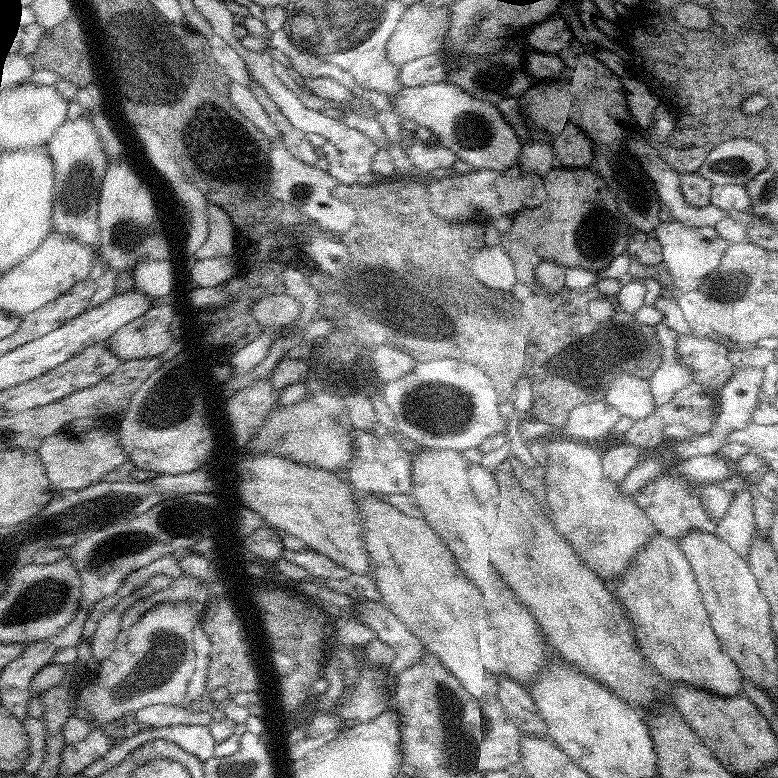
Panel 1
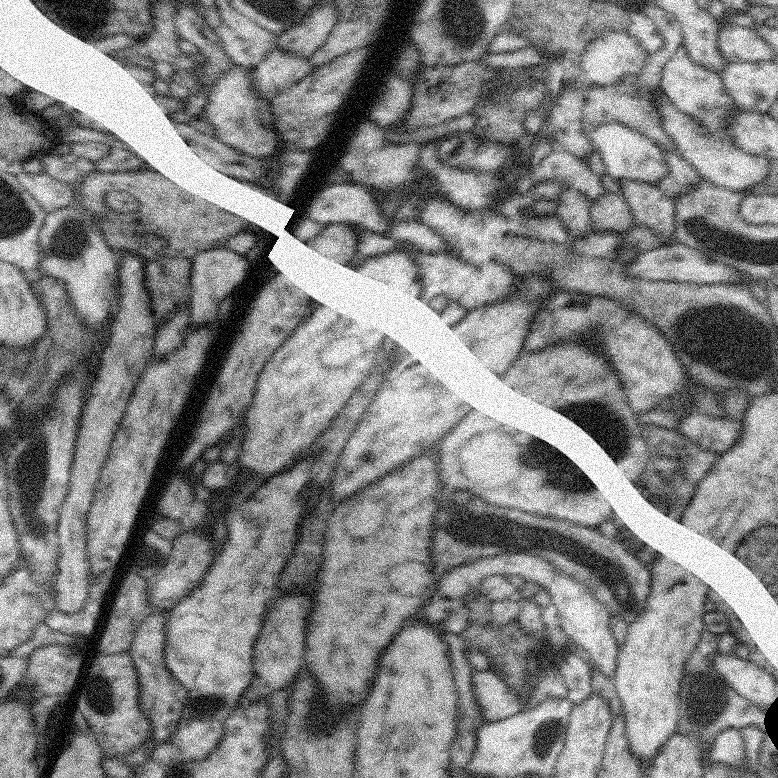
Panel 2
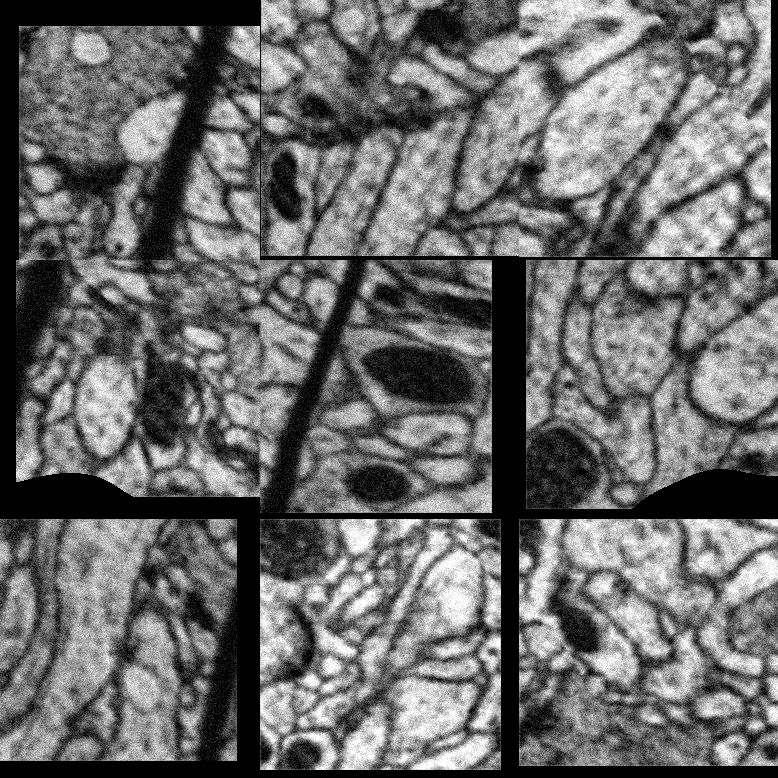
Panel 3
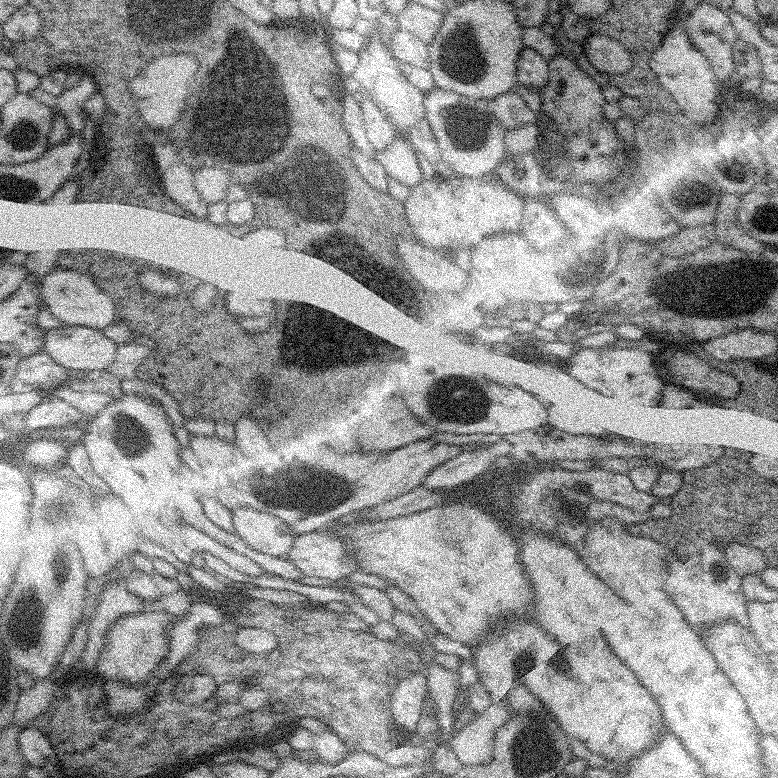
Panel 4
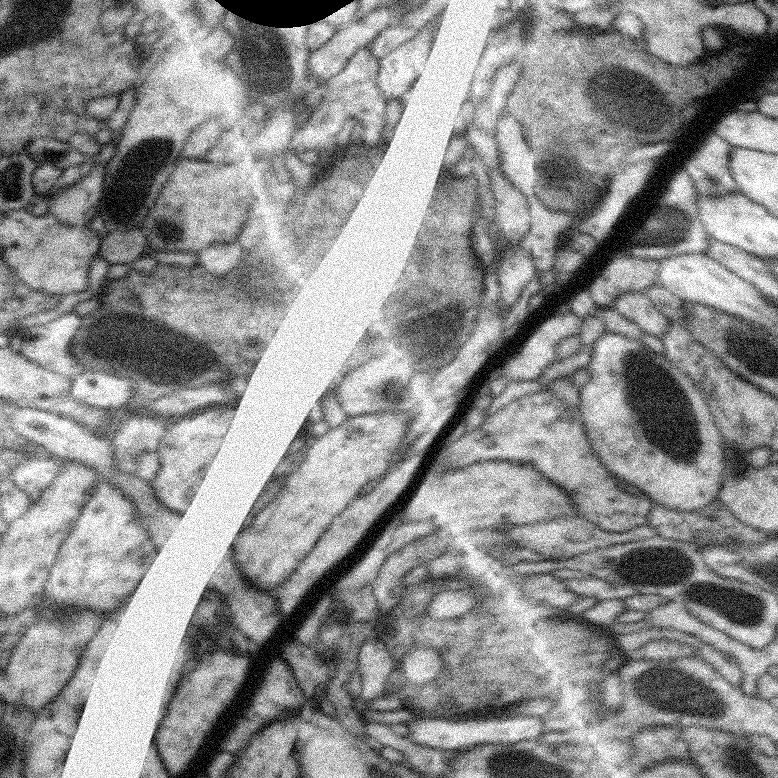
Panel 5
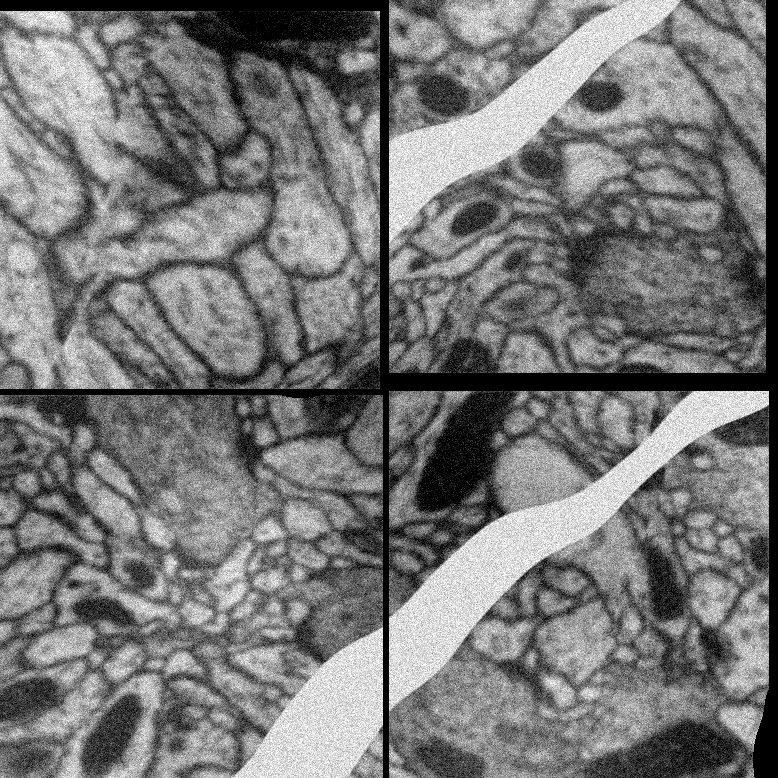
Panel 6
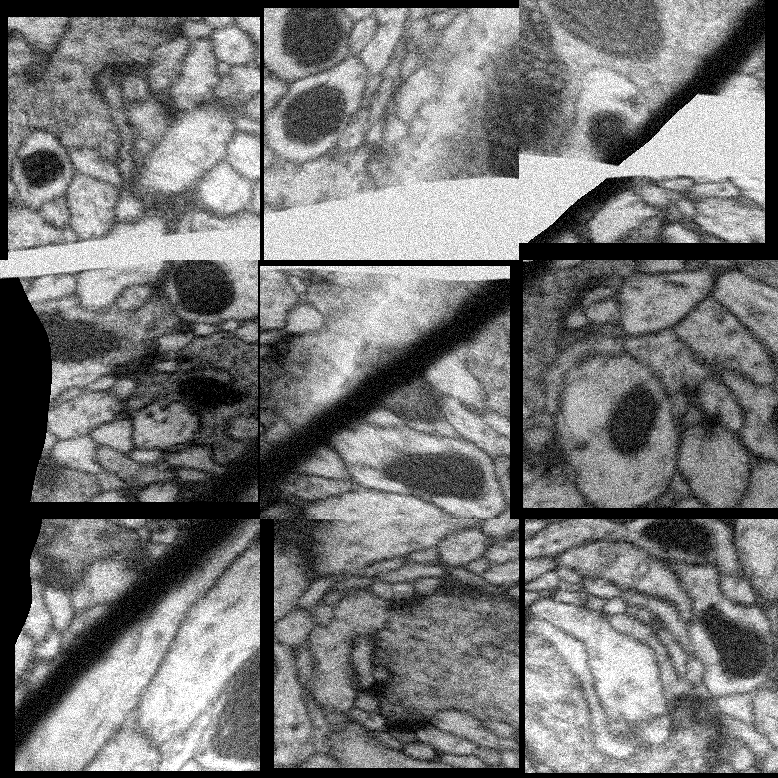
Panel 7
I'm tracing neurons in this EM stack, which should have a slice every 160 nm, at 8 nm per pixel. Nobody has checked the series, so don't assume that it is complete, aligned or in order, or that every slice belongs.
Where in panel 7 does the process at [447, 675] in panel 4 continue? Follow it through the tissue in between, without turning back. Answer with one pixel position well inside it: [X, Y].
[361, 612]

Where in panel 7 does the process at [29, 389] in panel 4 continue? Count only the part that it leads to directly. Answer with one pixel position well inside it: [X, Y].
[713, 335]

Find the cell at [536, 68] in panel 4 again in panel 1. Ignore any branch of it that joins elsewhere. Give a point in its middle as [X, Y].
[548, 40]

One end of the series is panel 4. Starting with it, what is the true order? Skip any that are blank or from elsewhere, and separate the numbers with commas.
4, 7, 1, 5, 6, 3, 2

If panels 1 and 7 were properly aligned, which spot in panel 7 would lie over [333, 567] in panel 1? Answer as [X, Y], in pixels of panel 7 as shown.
[399, 559]

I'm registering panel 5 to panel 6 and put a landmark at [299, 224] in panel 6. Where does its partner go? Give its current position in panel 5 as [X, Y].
[126, 533]

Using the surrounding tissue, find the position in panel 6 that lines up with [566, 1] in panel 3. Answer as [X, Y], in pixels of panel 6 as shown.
[475, 737]

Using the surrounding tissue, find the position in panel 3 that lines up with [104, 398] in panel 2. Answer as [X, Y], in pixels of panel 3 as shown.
[345, 100]

